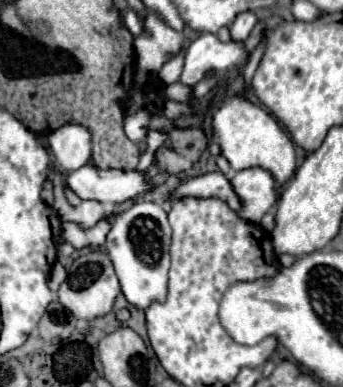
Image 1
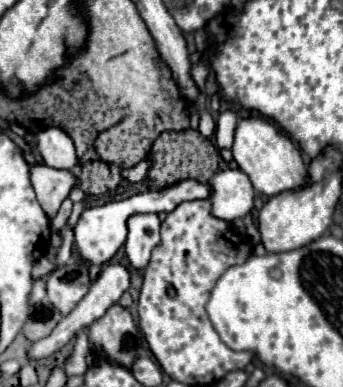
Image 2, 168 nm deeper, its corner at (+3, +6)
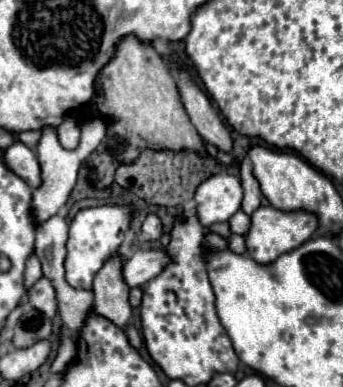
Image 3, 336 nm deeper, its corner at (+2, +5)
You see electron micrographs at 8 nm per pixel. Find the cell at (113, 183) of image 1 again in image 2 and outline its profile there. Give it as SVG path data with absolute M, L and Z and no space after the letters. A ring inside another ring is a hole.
M44 164L32 166L30 174L38 202L50 218L58 214L62 200L72 192L74 186L80 184L80 180L74 176L72 170L56 170Z

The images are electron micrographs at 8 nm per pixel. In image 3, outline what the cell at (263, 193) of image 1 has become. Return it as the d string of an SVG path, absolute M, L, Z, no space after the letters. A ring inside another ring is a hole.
M219 173L203 181L195 191L197 219L203 227L229 221L241 209L241 181L229 173Z

